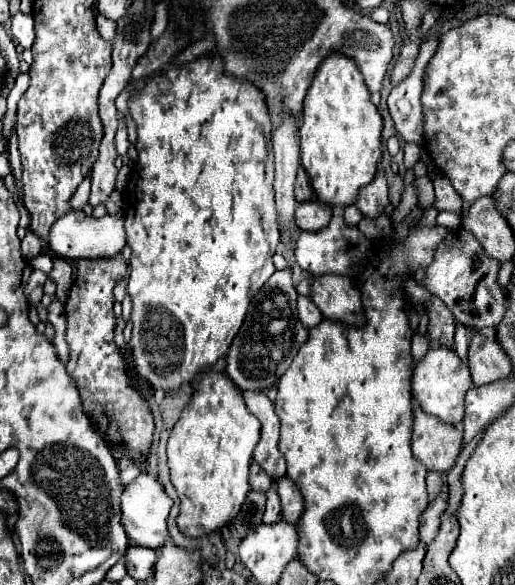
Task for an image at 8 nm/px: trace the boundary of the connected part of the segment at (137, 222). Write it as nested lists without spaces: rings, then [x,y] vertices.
[[[200,57],[184,67],[172,67],[166,71],[166,75],[150,79],[142,91],[130,97],[128,107],[138,129],[138,143],[136,143],[138,169],[132,173],[124,195],[126,235],[128,235],[128,245],[132,247],[130,279],[128,279],[128,295],[132,299],[132,315],[130,315],[132,361],[136,371],[152,385],[152,389],[162,389],[164,393],[178,393],[178,389],[184,383],[190,383],[198,373],[212,367],[220,357],[226,357],[234,335],[244,323],[250,299],[276,271],[272,265],[272,255],[274,255],[274,247],[280,243],[280,229],[278,229],[278,213],[274,207],[274,189],[272,189],[274,153],[268,143],[272,133],[272,121],[268,115],[266,99],[260,93],[260,89],[256,89],[246,81],[228,77],[222,69],[222,59],[208,59],[208,57]]]

